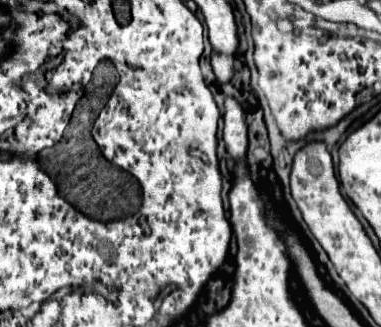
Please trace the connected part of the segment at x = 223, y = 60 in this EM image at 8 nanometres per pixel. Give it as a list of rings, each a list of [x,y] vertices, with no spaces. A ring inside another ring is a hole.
[[[214,52],[214,54],[212,54],[212,70],[214,70],[216,80],[218,80],[220,84],[230,82],[232,76],[234,76],[234,58],[232,58],[232,54]]]

